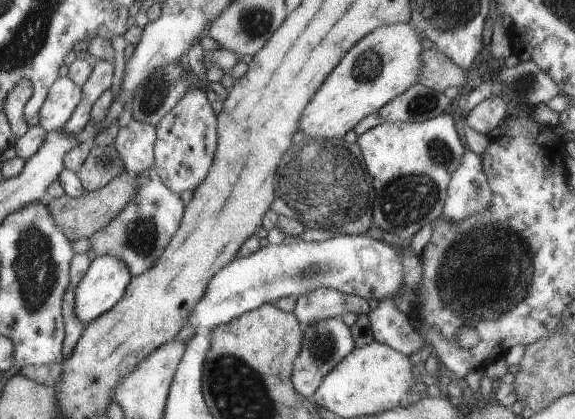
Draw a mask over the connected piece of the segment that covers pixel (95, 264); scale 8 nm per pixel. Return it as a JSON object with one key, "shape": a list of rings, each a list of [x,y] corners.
{"shape":[[[101,255],[101,257],[94,257],[90,260],[87,271],[74,289],[73,313],[81,325],[86,326],[102,313],[109,311],[109,308],[113,307],[118,299],[121,299],[131,276],[121,258],[118,259],[113,255]]]}

